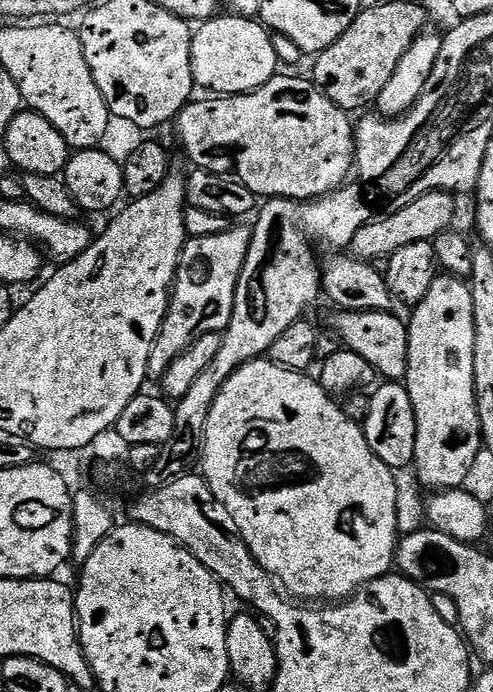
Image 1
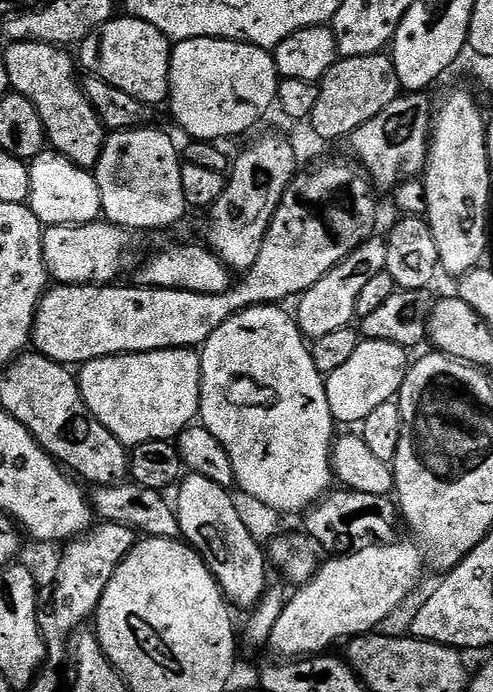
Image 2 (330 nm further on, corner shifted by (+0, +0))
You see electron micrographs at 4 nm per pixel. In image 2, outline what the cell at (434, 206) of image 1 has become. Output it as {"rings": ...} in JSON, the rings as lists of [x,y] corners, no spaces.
{"rings":[[[373,238],[367,240],[362,246],[358,246],[330,274],[318,278],[310,290],[306,290],[299,297],[300,305],[294,308],[294,319],[300,332],[309,341],[325,337],[333,330],[342,330],[349,327],[357,319],[355,306],[361,297],[365,285],[369,284],[378,274],[386,270],[387,243],[383,239]]]}

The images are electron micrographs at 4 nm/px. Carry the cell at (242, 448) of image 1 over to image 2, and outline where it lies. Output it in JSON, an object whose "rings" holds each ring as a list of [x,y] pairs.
{"rings":[[[261,306],[258,308],[247,308],[245,312],[239,312],[237,316],[232,316],[199,349],[200,353],[200,415],[199,423],[226,450],[230,458],[230,466],[234,466],[235,487],[241,488],[248,496],[253,496],[260,504],[265,504],[268,508],[273,508],[276,512],[300,512],[307,513],[314,504],[319,504],[325,496],[329,495],[334,484],[334,473],[332,471],[332,445],[334,437],[338,432],[336,419],[332,416],[330,402],[326,398],[325,377],[320,375],[318,366],[314,366],[312,349],[309,341],[300,332],[291,311],[283,312],[280,306]]]}

